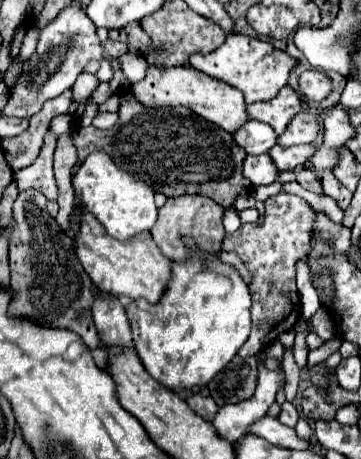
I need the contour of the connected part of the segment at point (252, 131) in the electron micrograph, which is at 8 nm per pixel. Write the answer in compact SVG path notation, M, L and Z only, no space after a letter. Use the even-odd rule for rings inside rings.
M250 120L240 130L234 132L234 138L236 144L242 146L248 154L266 154L272 146L276 146L278 134L272 130L272 126Z

